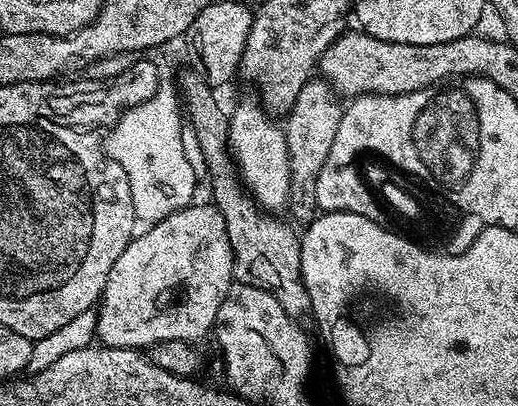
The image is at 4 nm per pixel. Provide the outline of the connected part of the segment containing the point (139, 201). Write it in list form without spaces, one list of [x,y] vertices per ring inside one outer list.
[[[163,98],[147,99],[135,107],[126,108],[114,120],[115,128],[108,133],[107,139],[105,135],[107,156],[125,169],[133,193],[135,218],[143,225],[161,222],[174,211],[191,206],[196,198],[195,167],[183,144],[185,119],[181,114],[181,103],[178,98]]]

